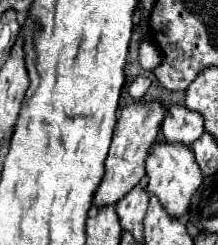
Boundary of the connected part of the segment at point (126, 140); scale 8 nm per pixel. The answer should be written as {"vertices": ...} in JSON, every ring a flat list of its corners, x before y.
{"vertices":[[141,99,141,101,135,101,135,103,125,105,121,109,117,129,113,133,111,149,109,149,107,159,105,159,105,177,103,177,101,185,99,185,99,189,95,191,95,207,117,203,123,195,127,195,143,179,143,175,145,175,145,159,147,159,151,147,157,141,159,127,163,123,165,113,167,113,167,107,159,99,155,99,155,101]]}

